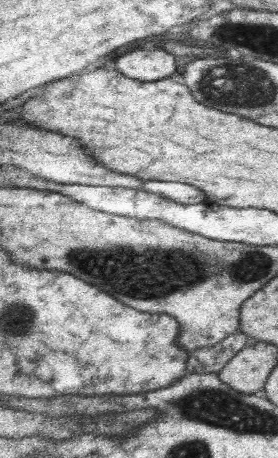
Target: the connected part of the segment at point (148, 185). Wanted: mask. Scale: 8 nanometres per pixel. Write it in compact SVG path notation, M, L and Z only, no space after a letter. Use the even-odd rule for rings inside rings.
M144 180L141 188L147 192L162 194L179 204L197 205L208 201L206 194L202 190L195 188L192 184L173 182L165 180Z

